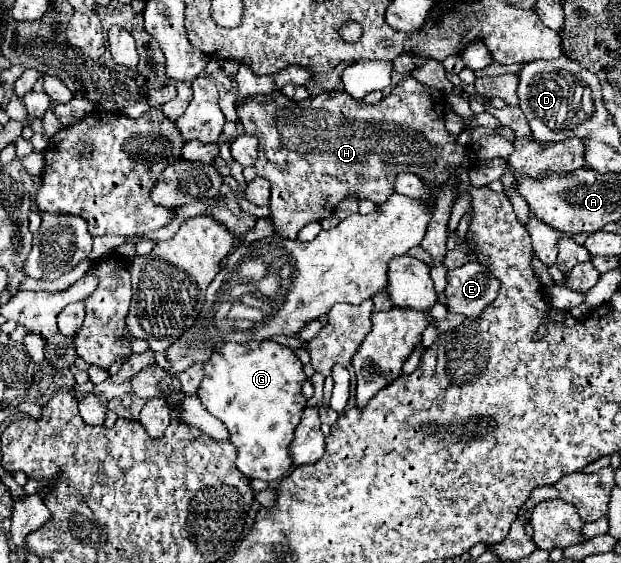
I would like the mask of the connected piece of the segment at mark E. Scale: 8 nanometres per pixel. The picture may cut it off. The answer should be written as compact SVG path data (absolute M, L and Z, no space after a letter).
M477 260L463 264L457 270L447 272L447 308L469 318L477 318L485 306L489 306L499 292L499 282L489 268L483 268Z

